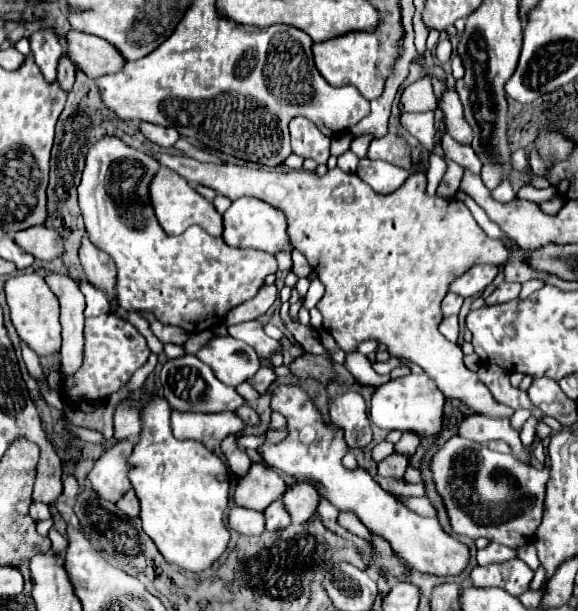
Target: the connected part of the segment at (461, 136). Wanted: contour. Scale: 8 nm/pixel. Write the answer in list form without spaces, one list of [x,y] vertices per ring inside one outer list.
[[[455,91],[443,93],[443,97],[439,101],[439,109],[445,113],[447,133],[459,143],[471,143],[473,133],[471,133],[471,127],[463,119],[463,107],[461,107],[461,101],[457,99]]]

